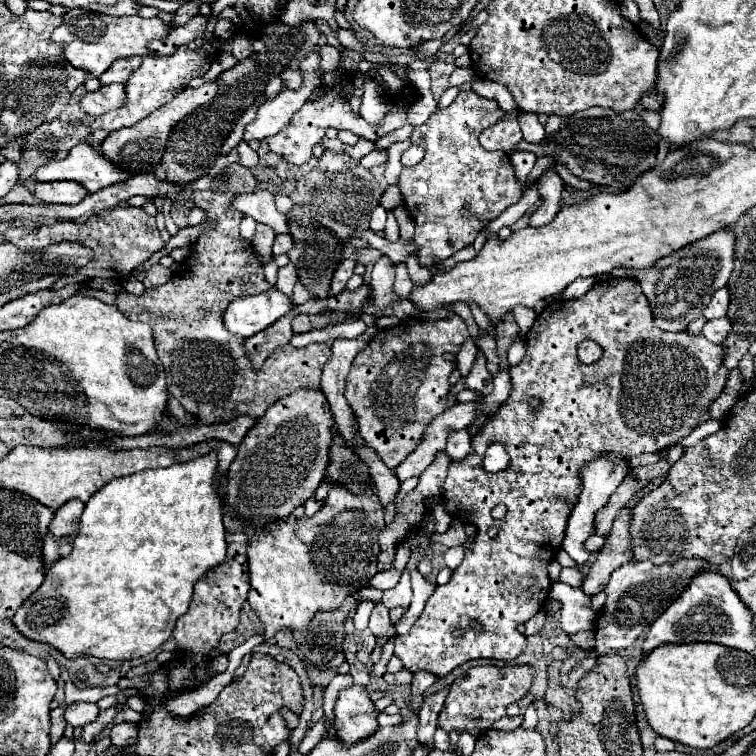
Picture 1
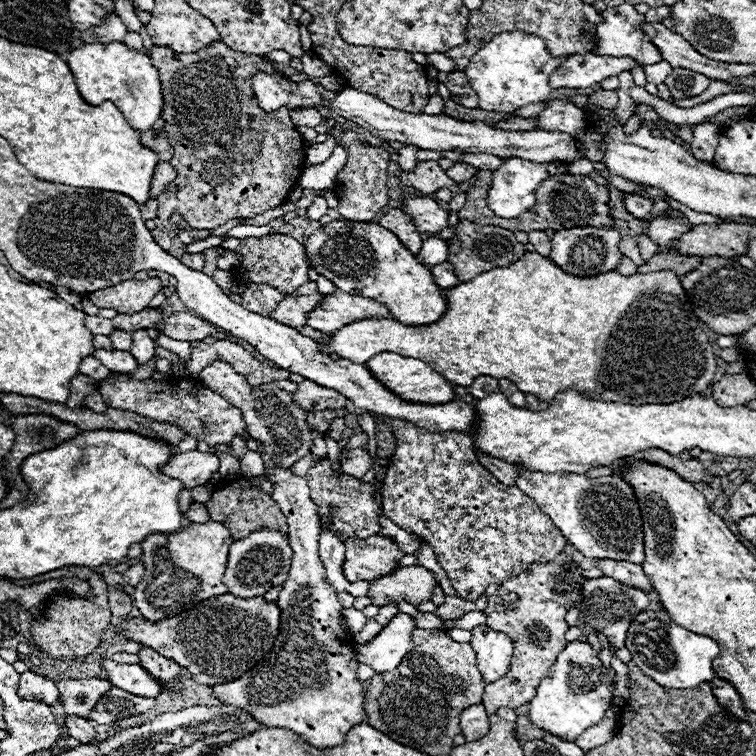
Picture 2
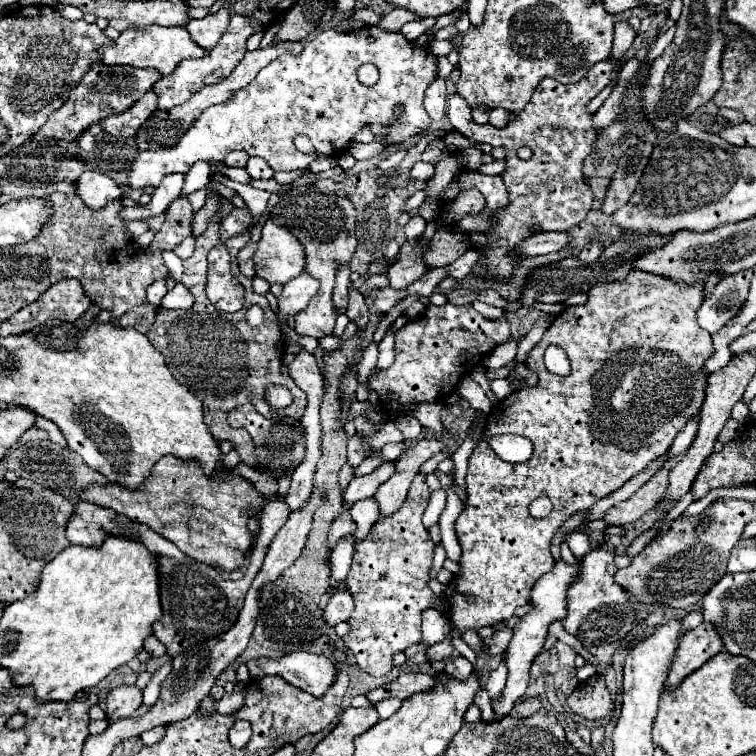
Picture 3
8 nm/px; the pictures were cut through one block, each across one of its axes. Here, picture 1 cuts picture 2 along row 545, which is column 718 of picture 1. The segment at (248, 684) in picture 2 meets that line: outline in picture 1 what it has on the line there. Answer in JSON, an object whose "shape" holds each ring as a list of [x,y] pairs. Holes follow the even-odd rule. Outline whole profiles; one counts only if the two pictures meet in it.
{"shape":[[[720,288],[720,290],[712,296],[710,304],[704,308],[704,316],[706,316],[708,320],[714,320],[714,318],[722,318],[722,316],[726,316],[726,312],[728,312],[728,302],[730,302],[728,288]]]}

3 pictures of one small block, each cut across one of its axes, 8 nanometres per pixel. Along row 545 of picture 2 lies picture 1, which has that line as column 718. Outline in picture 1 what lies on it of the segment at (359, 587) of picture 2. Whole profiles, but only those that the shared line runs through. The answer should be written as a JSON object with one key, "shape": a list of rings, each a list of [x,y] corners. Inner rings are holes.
{"shape":[[[724,316],[718,320],[708,320],[702,330],[702,336],[714,344],[720,344],[724,340],[724,336],[728,336],[728,332],[730,332],[730,320]]]}

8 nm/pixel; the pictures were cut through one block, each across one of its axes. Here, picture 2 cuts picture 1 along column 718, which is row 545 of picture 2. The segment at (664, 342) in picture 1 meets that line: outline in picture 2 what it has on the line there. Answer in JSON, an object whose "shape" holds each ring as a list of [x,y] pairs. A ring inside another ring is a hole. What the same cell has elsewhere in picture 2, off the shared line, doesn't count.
{"shape":[[[372,536],[366,542],[348,538],[346,542],[346,558],[344,558],[344,576],[352,582],[358,580],[374,580],[380,574],[390,574],[396,570],[394,562],[404,554],[398,546],[382,536]]]}

